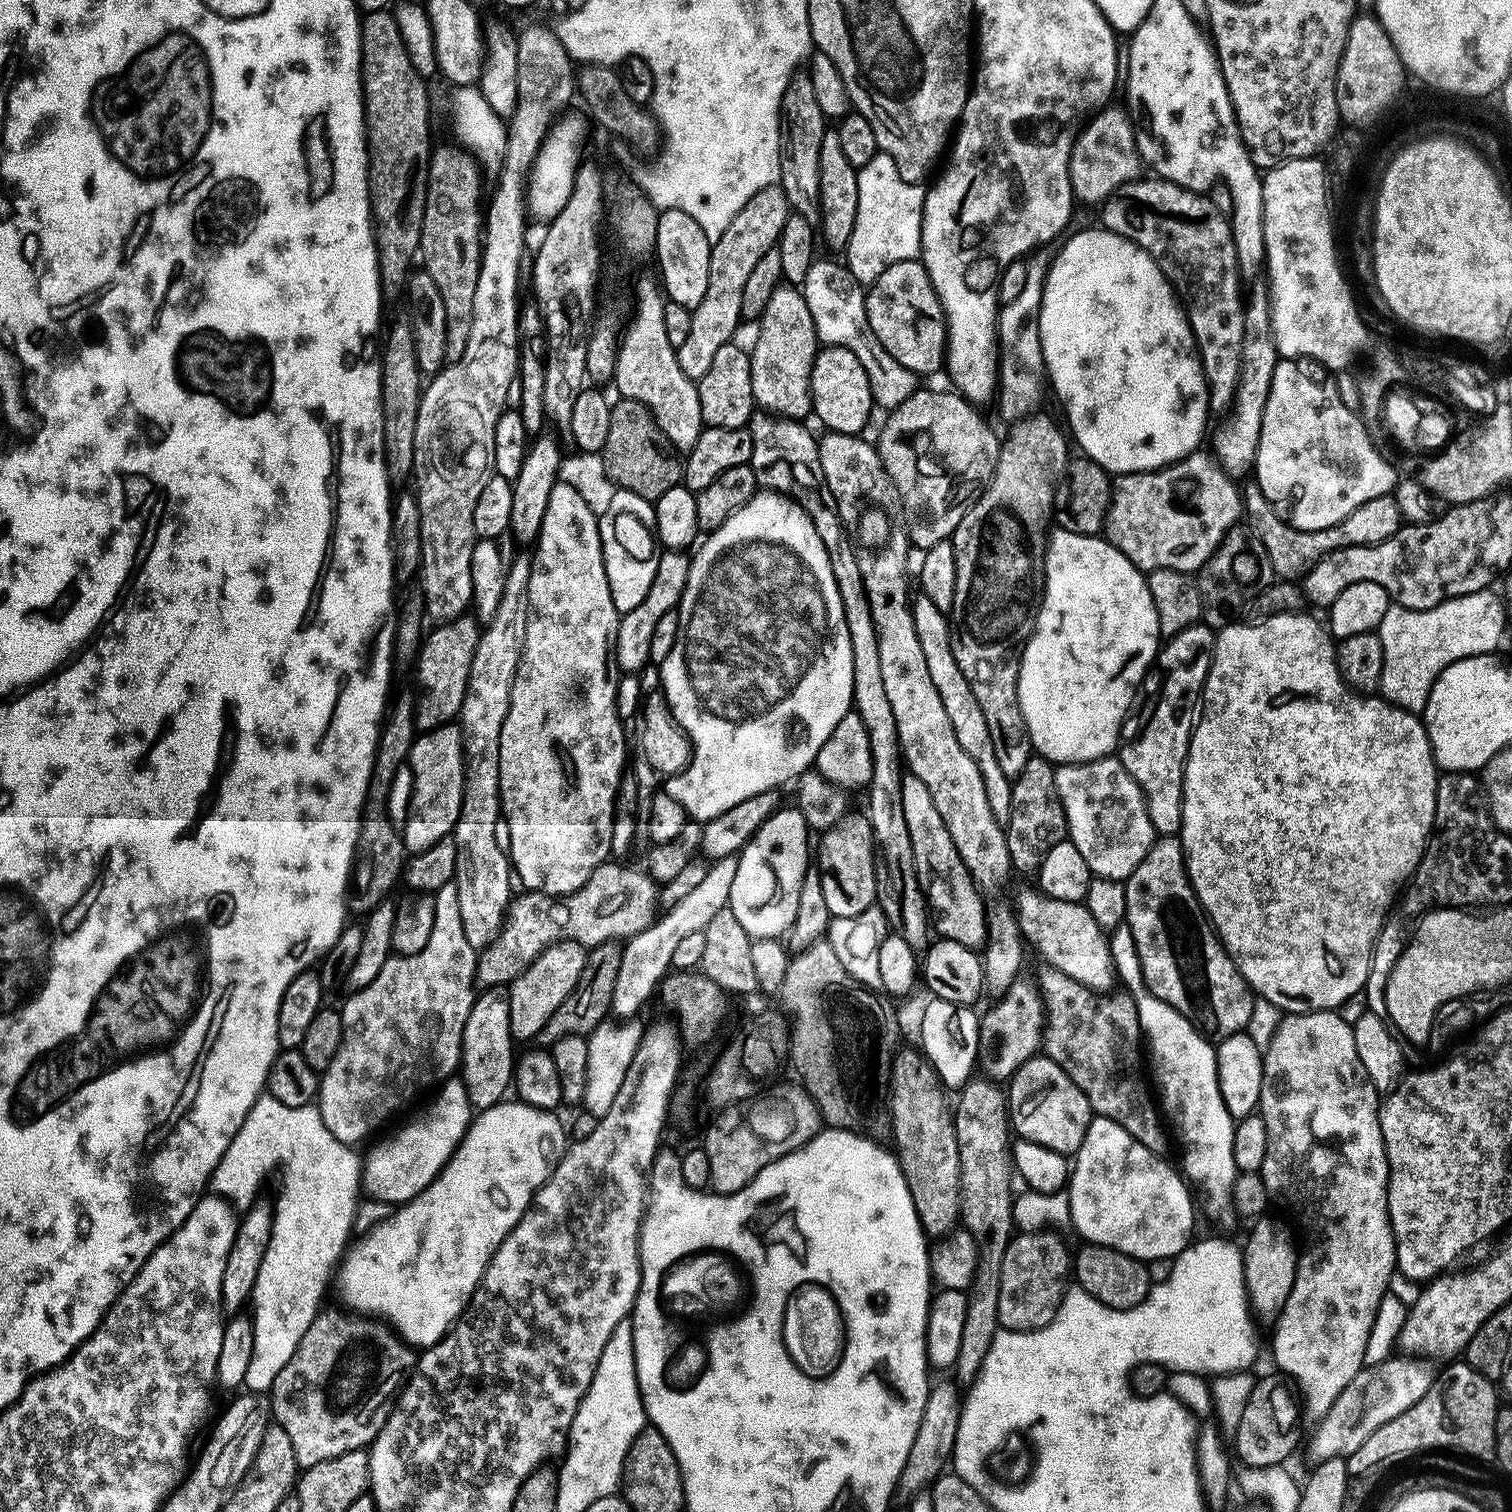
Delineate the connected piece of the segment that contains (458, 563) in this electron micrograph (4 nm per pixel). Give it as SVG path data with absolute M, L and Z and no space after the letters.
M482 300L482 306L478 306L478 314L474 314L474 322L470 326L470 342L466 342L466 354L462 354L462 358L458 362L453 364L448 364L440 369L439 372L435 373L431 377L432 380L427 381L426 387L423 389L420 398L420 409L418 410L418 418L416 419L416 425L414 426L414 466L412 467L412 475L414 477L414 485L416 484L416 512L420 515L420 588L419 591L422 593L422 608L432 622L447 622L449 620L456 620L458 617L465 615L469 611L470 605L472 603L472 583L470 582L470 554L472 553L472 545L474 543L474 537L476 536L476 531L472 523L474 522L474 502L478 502L478 494L482 492L482 486L484 481L488 479L490 475L490 461L492 459L492 451L494 450L494 426L501 414L506 410L506 405L508 404L508 391L510 386L517 379L518 376L518 312L504 312L506 308L498 308L500 312L496 312L496 308L488 308L484 306L484 300Z

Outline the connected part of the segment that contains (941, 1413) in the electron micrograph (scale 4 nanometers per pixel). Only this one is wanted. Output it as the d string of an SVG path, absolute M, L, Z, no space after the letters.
M944 1380L941 1384L933 1383L931 1385L926 1398L926 1410L922 1410L922 1422L918 1426L918 1434L914 1438L914 1446L910 1446L908 1464L900 1475L898 1492L899 1495L902 1494L905 1498L911 1498L916 1493L925 1491L933 1483L931 1480L944 1467L949 1467L952 1451L956 1445L960 1409L962 1407L962 1388L960 1392L959 1386L961 1387L961 1385L956 1384Z

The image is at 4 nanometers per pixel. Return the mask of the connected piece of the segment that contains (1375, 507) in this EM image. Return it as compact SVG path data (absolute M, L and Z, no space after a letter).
M1248 482L1242 488L1242 512L1248 516L1248 528L1256 535L1258 543L1264 547L1264 556L1268 559L1268 564L1277 573L1279 579L1299 581L1307 574L1316 564L1322 562L1322 558L1326 558L1331 552L1337 552L1343 548L1353 548L1354 546L1374 546L1386 542L1386 538L1390 538L1402 526L1402 517L1395 499L1391 495L1379 496L1378 498L1370 498L1370 502L1362 502L1362 506L1358 506L1358 510L1354 510L1350 514L1346 514L1346 518L1342 518L1342 522L1338 522L1334 526L1326 526L1322 530L1298 530L1293 524L1288 523L1276 513L1270 501L1262 494L1262 490L1255 482Z

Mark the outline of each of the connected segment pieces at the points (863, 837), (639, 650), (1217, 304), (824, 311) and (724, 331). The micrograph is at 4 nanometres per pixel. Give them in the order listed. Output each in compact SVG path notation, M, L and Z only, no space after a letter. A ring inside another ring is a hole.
M845 814L832 828L823 833L820 853L814 860L820 869L822 894L826 894L826 906L832 917L862 914L878 900L878 864L874 859L872 823L867 815Z
M664 550L656 556L656 573L650 582L650 590L646 598L634 606L634 610L623 613L616 625L616 643L614 645L614 664L624 674L636 674L649 663L650 637L654 634L654 626L662 614L673 611L682 598L684 583L688 577L689 557L680 550Z
M1137 178L1121 185L1104 201L1103 227L1109 232L1133 240L1140 248L1147 250L1160 263L1160 268L1173 289L1183 297L1184 315L1188 317L1188 325L1191 326L1192 336L1196 340L1200 364L1204 367L1204 377L1208 380L1208 407L1213 413L1223 413L1231 405L1240 373L1245 308L1242 292L1240 296L1242 277L1240 267L1236 265L1236 247L1229 217L1224 216L1218 210L1218 206L1214 206L1214 202L1208 200L1207 195L1171 184L1169 180L1144 179Z
M820 258L810 266L810 274L803 282L802 291L806 306L810 306L810 318L814 318L817 341L824 346L837 344L849 348L858 358L858 362L862 362L862 370L866 370L869 375L870 368L866 362L874 360L872 346L878 350L883 350L884 347L882 342L878 342L874 330L870 330L870 322L866 318L865 289L852 277L843 263L835 264L832 260ZM814 274L822 274L822 280L816 278L816 284L822 288L822 292L820 288L812 288L810 292L810 278L814 278Z
M779 183L768 184L758 190L742 210L726 226L726 234L718 238L718 242L713 244L712 253L710 254L710 274L708 275L708 285L706 286L706 298L697 308L692 309L692 321L690 322L690 334L682 342L682 346L676 349L676 361L682 368L682 374L686 374L692 380L699 382L704 377L706 370L710 370L710 362L714 362L714 354L718 354L721 346L726 346L733 339L736 327L742 324L740 310L742 306L742 286L746 286L747 280L750 279L750 273L753 272L754 266L758 263L758 258L766 254L766 250L776 247L776 240L780 237L782 226L786 222L790 209L786 194L780 189Z

